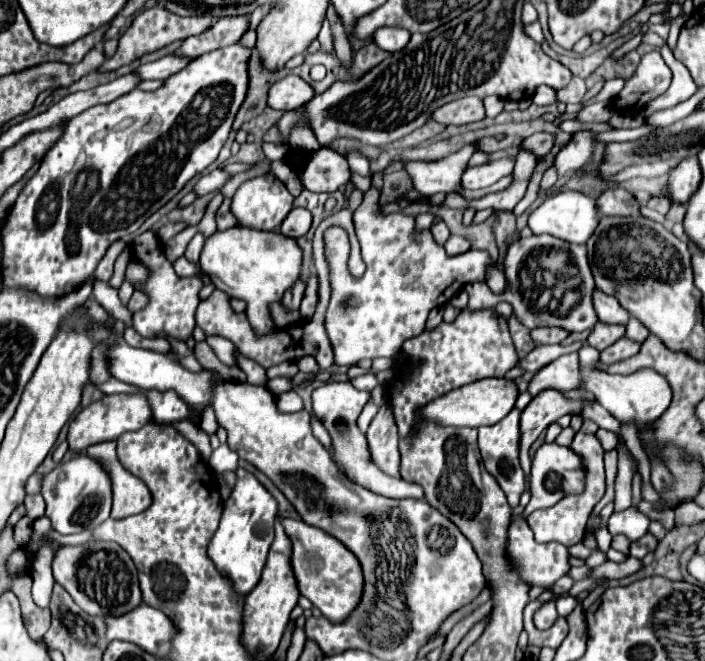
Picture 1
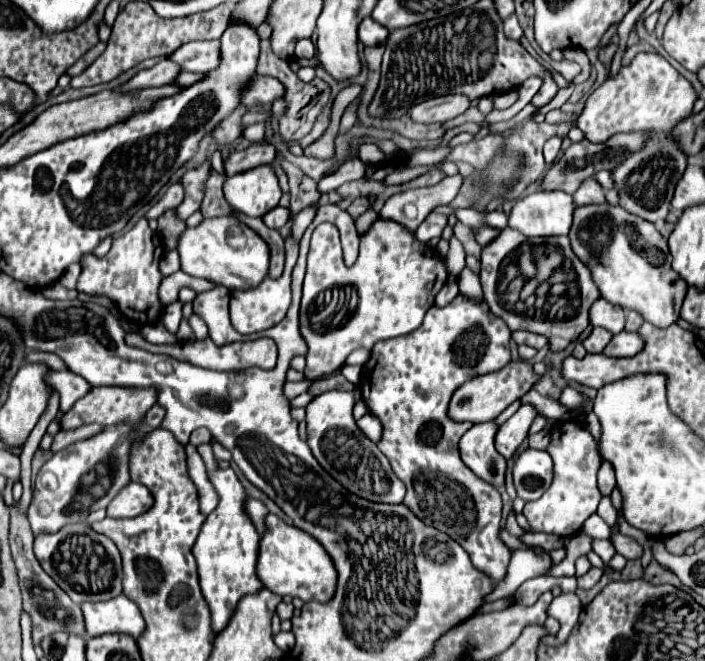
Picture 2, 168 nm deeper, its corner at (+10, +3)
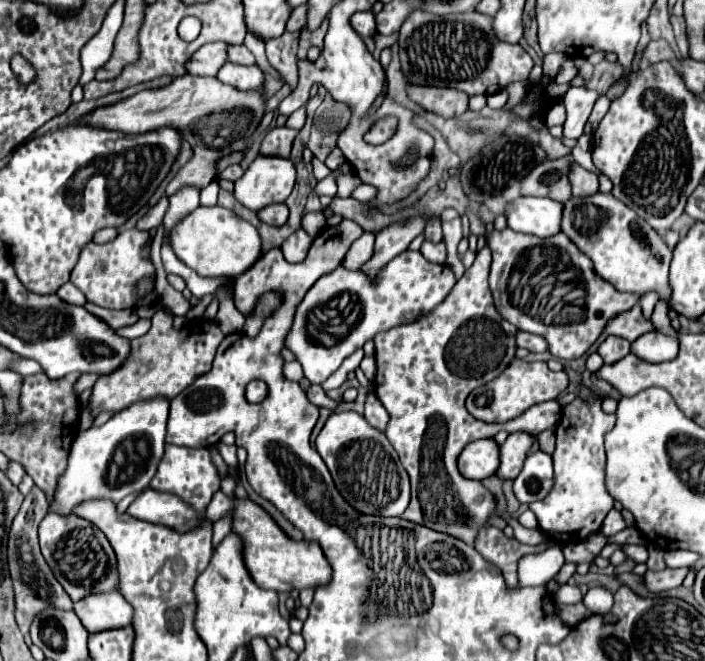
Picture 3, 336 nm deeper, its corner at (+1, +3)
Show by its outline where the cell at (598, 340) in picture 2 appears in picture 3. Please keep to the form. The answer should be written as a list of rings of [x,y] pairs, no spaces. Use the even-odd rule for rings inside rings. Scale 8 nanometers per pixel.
[[[609,335],[599,347],[597,347],[597,353],[603,357],[605,363],[615,363],[619,361],[621,357],[625,357],[629,353],[629,341],[627,339],[621,339],[621,337],[613,337]]]

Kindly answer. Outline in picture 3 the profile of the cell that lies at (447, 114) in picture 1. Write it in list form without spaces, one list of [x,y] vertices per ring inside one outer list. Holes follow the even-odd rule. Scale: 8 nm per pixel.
[[[407,87],[407,95],[427,113],[435,113],[441,117],[459,117],[469,109],[469,95],[457,89]]]

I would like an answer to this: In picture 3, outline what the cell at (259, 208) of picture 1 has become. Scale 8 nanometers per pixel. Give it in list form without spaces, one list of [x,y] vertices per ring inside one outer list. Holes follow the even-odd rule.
[[[259,155],[235,181],[235,199],[251,211],[261,211],[271,203],[285,203],[293,185],[295,167],[289,159]]]

